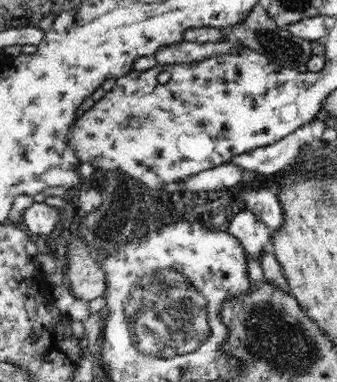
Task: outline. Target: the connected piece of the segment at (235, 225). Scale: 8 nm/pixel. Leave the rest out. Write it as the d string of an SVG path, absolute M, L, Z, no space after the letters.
M241 210L232 218L227 231L236 236L253 260L260 262L263 252L272 250L272 230L250 210Z

